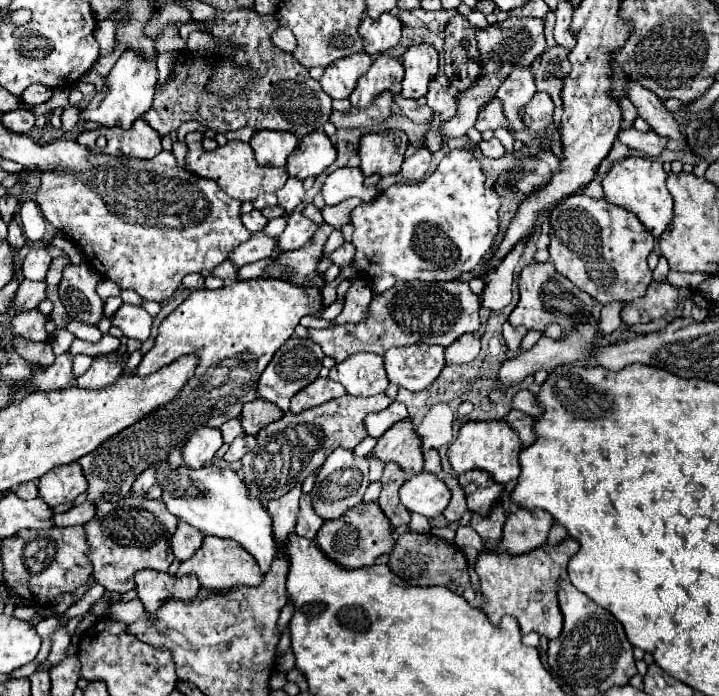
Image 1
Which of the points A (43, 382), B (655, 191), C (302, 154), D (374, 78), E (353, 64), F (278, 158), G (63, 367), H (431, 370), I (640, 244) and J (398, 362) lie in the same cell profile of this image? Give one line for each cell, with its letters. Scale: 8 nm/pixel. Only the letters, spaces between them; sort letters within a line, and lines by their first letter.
A G
B
C
D
E
F
H J
I

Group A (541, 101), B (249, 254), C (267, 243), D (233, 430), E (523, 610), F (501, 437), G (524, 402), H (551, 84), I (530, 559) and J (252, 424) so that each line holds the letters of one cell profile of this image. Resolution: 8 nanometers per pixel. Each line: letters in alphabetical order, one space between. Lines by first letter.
A
B C
D
E I
F
G
H
J

